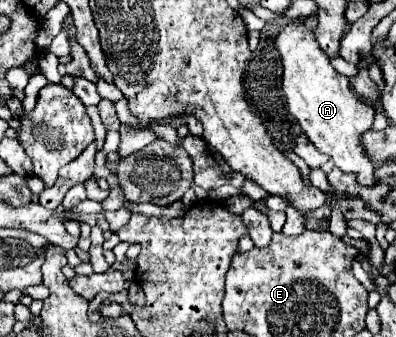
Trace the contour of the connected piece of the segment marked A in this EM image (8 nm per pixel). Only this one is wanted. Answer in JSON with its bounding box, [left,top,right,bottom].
[274,16,376,186]

